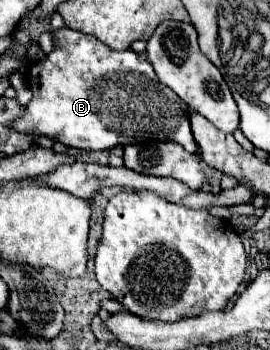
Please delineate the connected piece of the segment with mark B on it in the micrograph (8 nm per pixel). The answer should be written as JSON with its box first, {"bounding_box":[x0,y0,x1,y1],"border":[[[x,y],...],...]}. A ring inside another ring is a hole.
{"bounding_box":[16,29,196,153],"border":[[[72,29],[56,31],[58,47],[46,61],[28,67],[28,83],[34,91],[26,113],[16,121],[18,131],[38,131],[68,147],[104,151],[140,141],[174,141],[188,153],[196,153],[190,131],[190,107],[164,87],[148,63],[132,49],[112,51],[92,35]]]}

